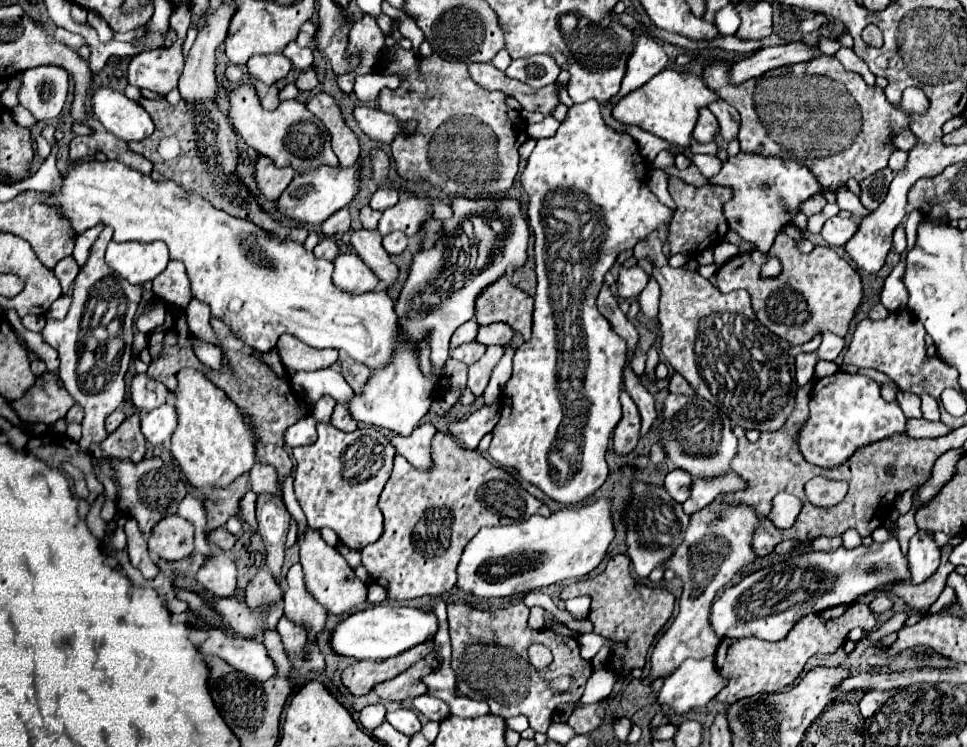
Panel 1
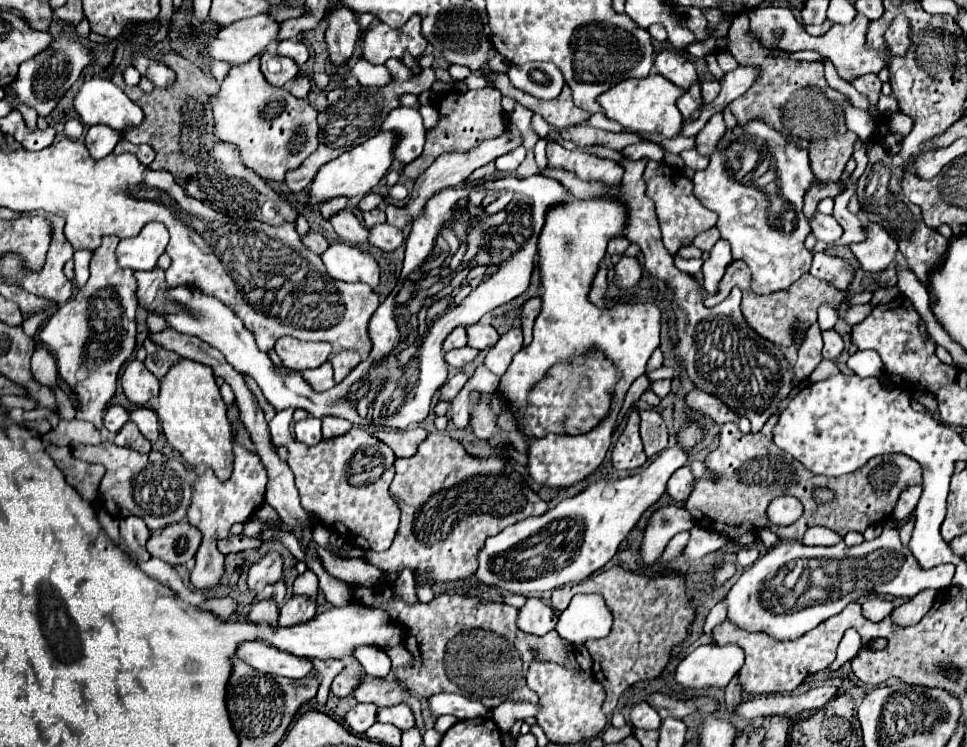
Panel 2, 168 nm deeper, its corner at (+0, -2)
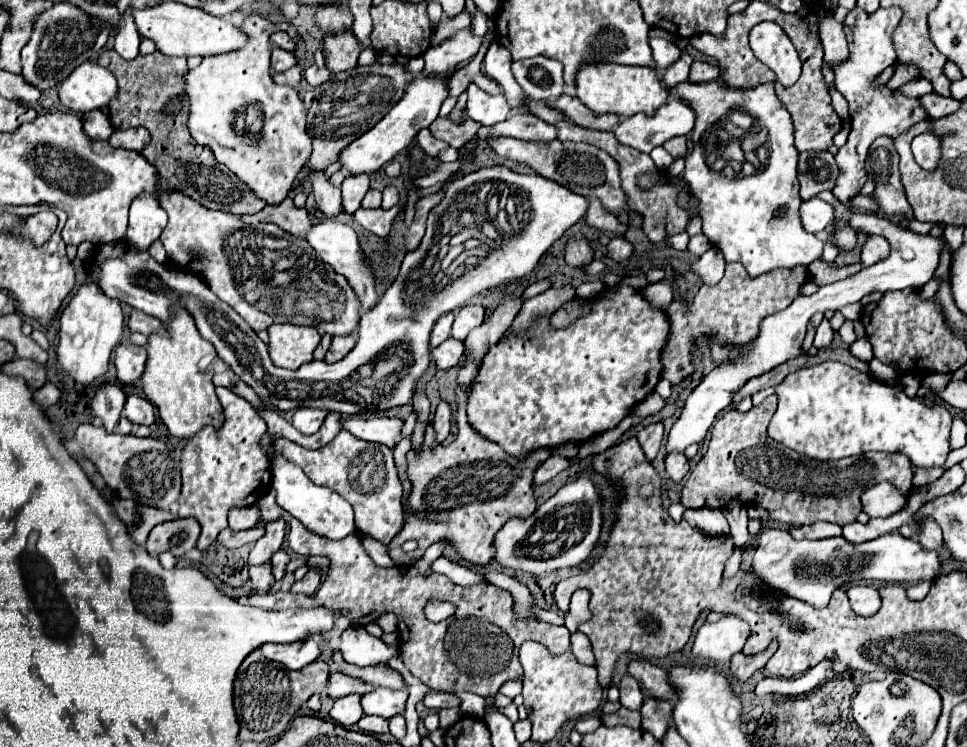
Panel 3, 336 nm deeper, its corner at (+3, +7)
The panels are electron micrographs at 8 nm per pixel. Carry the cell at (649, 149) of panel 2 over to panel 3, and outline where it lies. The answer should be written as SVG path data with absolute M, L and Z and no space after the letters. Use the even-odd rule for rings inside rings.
M669 97L669 103L663 105L655 117L637 113L629 119L623 119L615 127L615 137L641 153L651 153L653 147L663 145L675 136L690 133L695 124L695 113L679 97Z

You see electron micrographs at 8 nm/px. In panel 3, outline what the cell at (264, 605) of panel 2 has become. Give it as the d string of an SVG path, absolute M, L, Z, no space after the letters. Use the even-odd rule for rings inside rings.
M265 563L261 567L251 567L249 569L249 577L251 577L251 583L253 583L253 589L255 591L271 591L275 579L271 575L271 565Z

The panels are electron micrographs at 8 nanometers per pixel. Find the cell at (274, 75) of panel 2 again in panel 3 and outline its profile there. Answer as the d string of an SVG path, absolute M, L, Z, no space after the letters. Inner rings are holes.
M277 47L273 49L273 53L271 53L271 67L273 67L273 71L281 73L281 71L291 69L293 65L297 65L297 61L295 61L295 55L291 51L277 49Z

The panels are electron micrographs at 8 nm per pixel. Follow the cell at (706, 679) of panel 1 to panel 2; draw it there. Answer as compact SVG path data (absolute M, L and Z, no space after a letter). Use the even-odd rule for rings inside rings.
M706 644L692 650L676 670L676 682L692 688L728 686L744 664L744 650L736 644Z

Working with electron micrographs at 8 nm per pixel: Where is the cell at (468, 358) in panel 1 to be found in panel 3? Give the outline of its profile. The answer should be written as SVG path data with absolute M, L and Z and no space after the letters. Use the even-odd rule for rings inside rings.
M447 339L445 343L441 343L439 347L433 349L433 359L437 363L439 369L449 369L449 367L455 367L463 355L463 341L457 341L457 339Z

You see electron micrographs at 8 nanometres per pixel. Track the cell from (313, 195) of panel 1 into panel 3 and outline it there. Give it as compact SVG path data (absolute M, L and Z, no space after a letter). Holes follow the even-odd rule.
M417 75L415 81L409 83L403 99L373 129L369 129L365 135L357 137L353 143L347 145L345 151L341 151L341 157L339 157L341 171L345 171L347 175L357 175L357 173L371 175L377 169L381 169L399 151L403 151L405 147L409 147L411 141L415 139L415 135L423 127L429 127L431 121L437 119L439 107L441 107L441 103L443 103L445 97L447 97L445 75L439 75L439 77L423 77L423 75Z

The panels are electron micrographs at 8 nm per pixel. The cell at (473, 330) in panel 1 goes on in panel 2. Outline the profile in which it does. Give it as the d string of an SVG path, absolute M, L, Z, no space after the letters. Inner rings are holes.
M458 326L456 330L452 330L448 334L448 338L444 340L442 348L444 348L444 352L448 352L448 350L454 350L454 348L462 348L464 344L466 344L466 328Z

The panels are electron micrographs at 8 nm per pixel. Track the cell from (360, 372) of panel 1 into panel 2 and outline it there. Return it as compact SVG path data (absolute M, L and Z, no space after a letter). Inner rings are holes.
M342 350L342 352L332 354L330 362L332 362L332 368L334 368L334 380L340 382L360 360L362 360L362 356L354 350Z

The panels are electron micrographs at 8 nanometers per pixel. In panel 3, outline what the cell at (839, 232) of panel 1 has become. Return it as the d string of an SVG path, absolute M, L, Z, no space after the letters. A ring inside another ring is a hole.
M813 197L801 205L801 223L807 233L819 233L835 221L835 211L829 203Z

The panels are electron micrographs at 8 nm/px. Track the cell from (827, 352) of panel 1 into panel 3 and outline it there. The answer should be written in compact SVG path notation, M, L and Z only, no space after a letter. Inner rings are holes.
M823 319L823 321L821 321L821 325L817 327L817 335L815 335L815 347L817 347L817 349L829 347L829 345L831 345L831 341L833 341L833 335L835 335L835 331L831 329L829 321L827 321L827 319Z

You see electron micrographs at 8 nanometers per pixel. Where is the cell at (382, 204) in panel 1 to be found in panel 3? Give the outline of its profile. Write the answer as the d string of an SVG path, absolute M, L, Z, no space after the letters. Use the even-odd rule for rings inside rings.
M369 175L347 177L341 185L341 191L343 191L345 213L355 213L355 209L361 207L361 201L363 201L365 193L369 191Z

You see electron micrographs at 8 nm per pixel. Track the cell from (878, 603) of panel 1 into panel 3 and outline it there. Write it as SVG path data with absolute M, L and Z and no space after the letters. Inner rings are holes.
M853 585L851 589L847 589L847 597L851 601L851 607L863 617L873 615L877 613L877 609L881 609L879 591L871 585Z

